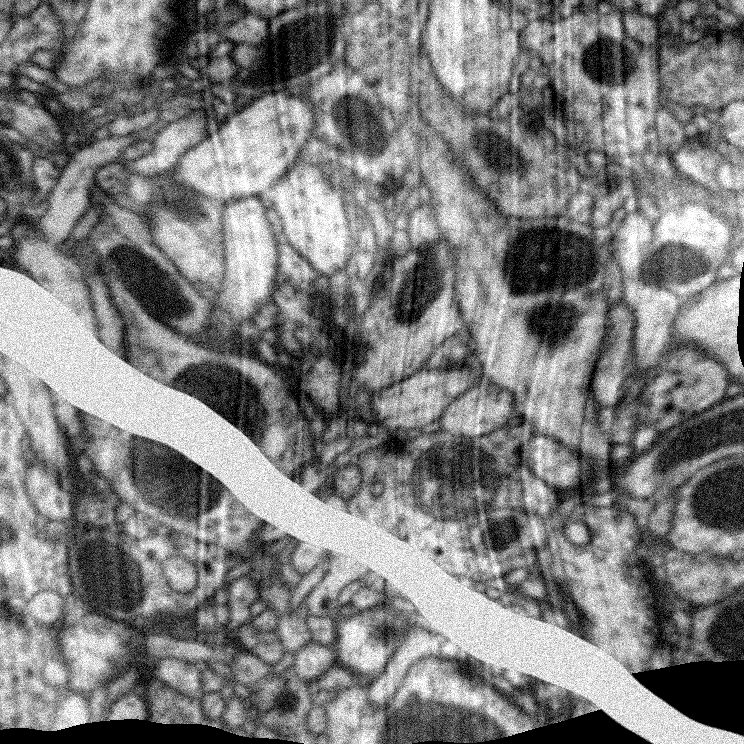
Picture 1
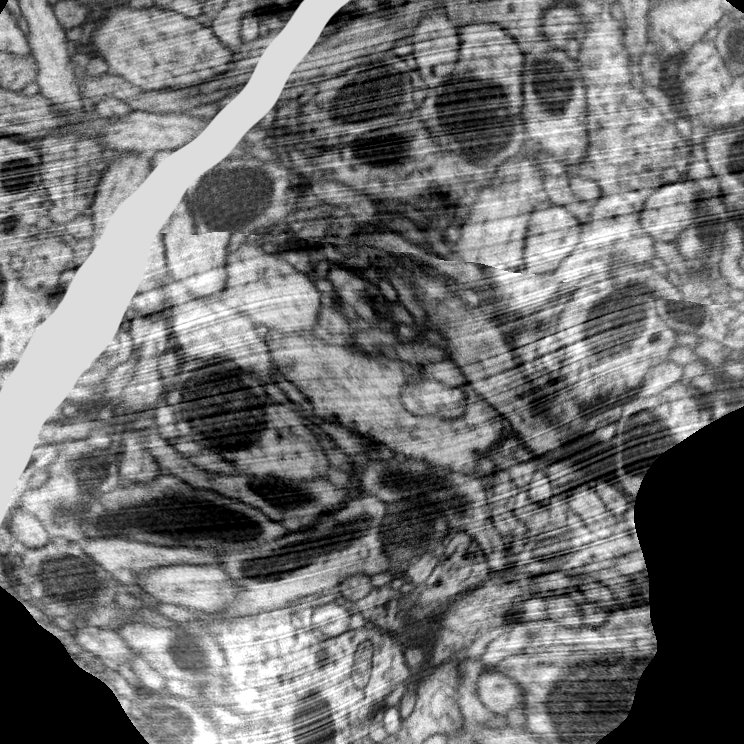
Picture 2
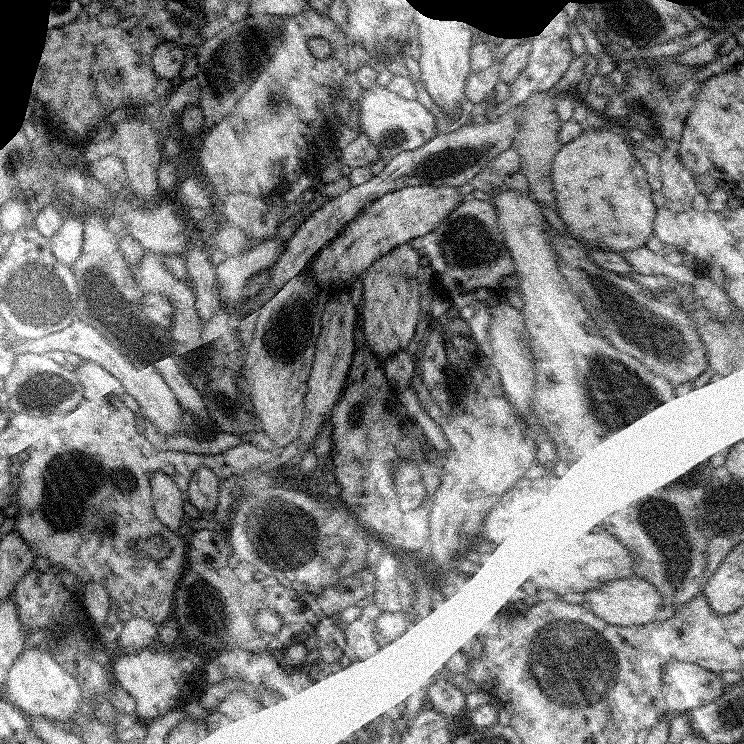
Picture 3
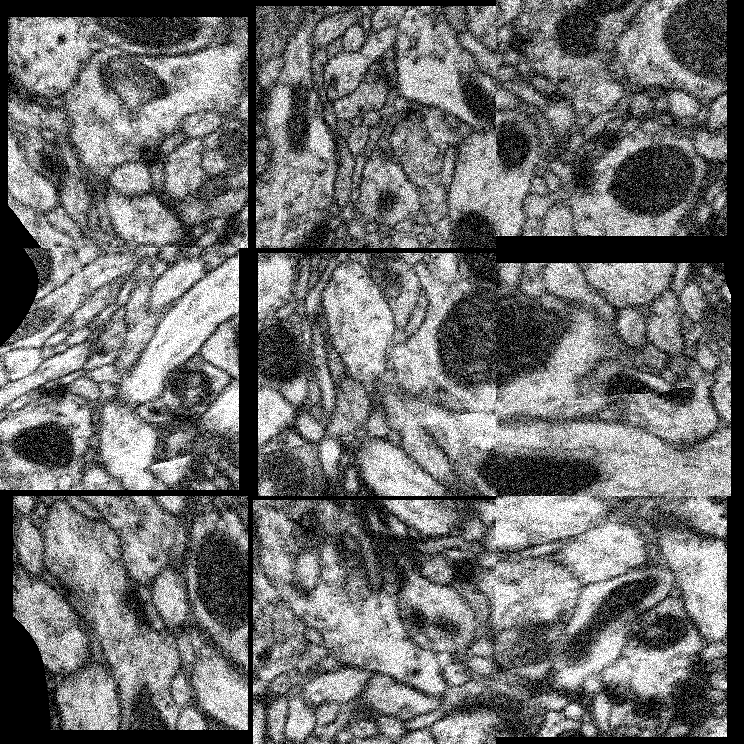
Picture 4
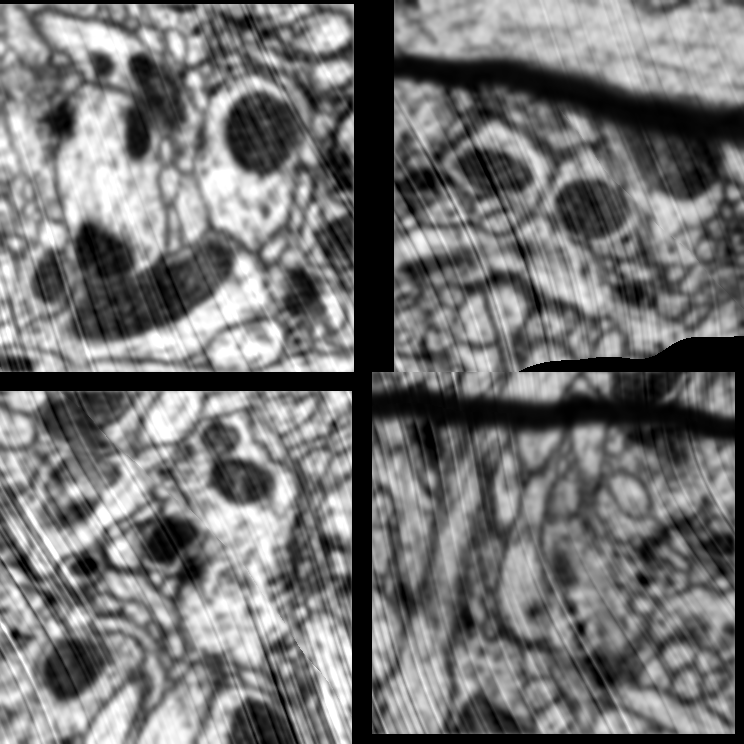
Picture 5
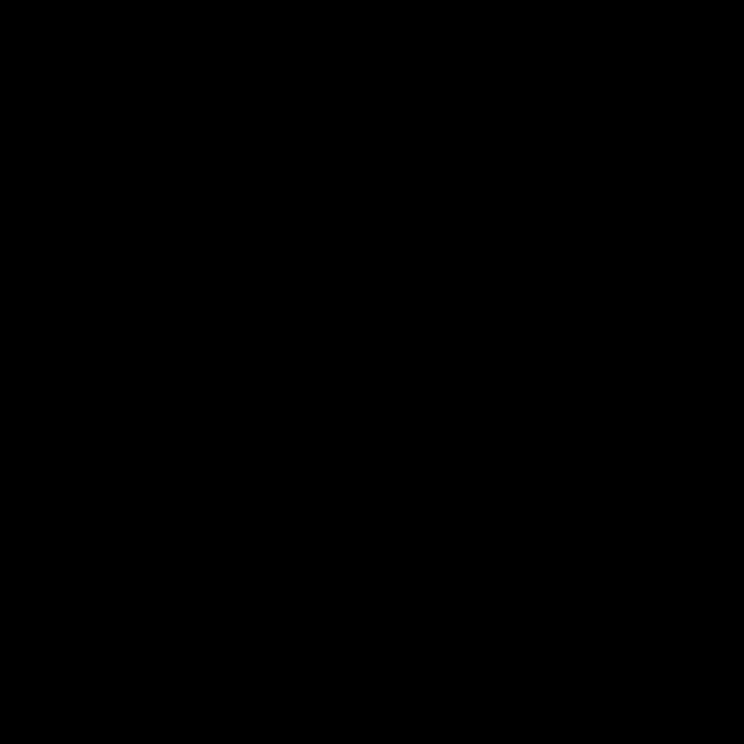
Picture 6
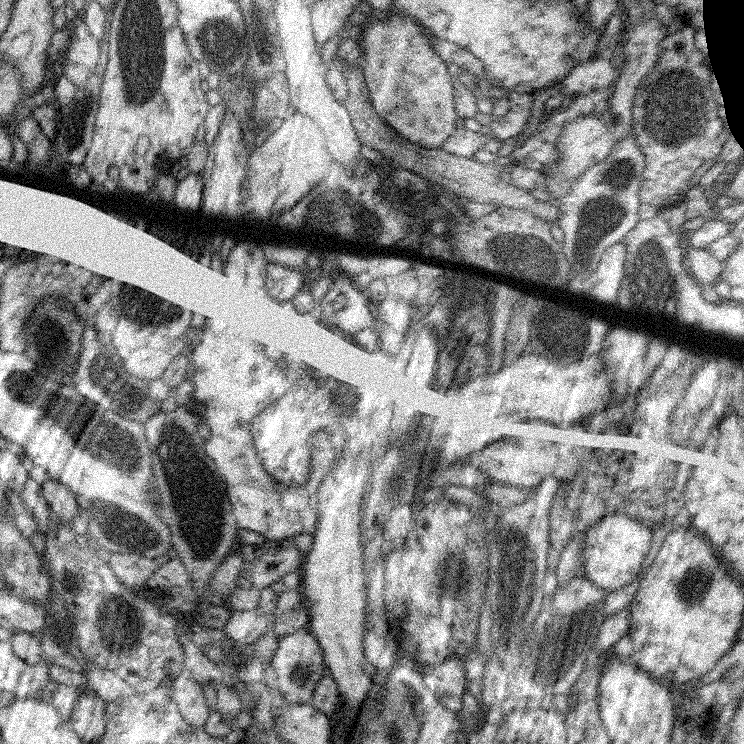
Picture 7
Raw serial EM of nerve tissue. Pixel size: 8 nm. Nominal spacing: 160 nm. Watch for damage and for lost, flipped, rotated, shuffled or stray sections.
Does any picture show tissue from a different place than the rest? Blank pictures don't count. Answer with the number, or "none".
none

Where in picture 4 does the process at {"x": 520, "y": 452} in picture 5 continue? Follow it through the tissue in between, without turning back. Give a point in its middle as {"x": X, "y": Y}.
{"x": 130, "y": 447}

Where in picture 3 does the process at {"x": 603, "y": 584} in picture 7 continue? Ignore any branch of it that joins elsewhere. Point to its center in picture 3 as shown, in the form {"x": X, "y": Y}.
{"x": 686, "y": 687}

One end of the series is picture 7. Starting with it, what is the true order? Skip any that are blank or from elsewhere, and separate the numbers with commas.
7, 2, 3, 1, 4, 5

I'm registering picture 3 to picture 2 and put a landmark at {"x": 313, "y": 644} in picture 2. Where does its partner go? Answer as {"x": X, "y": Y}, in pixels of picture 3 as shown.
{"x": 137, "y": 469}

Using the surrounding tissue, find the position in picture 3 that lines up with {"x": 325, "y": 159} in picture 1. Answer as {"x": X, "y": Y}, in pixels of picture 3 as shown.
{"x": 415, "y": 251}

